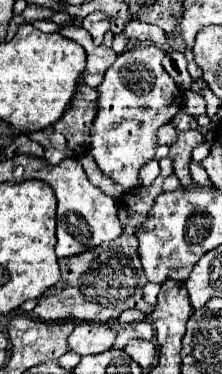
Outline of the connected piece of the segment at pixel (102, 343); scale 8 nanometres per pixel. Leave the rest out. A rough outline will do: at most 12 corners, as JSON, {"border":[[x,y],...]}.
{"border":[[78,324],[70,350],[86,356],[112,348],[118,330],[106,324]]}

